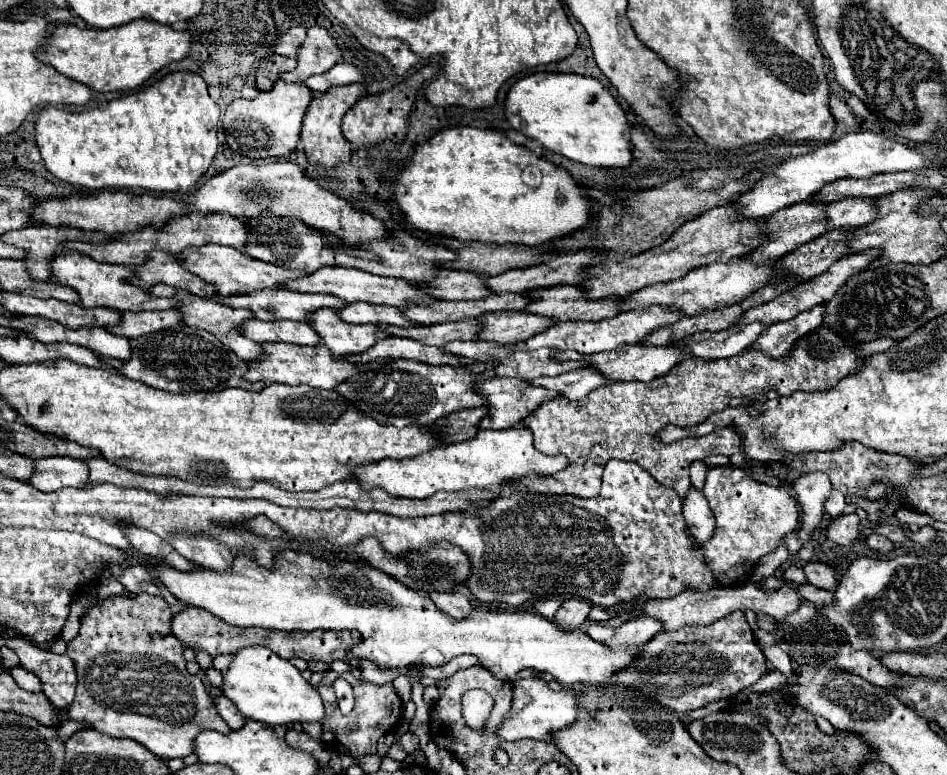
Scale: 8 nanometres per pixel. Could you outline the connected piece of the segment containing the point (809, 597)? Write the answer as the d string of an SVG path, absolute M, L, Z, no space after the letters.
M803 583L797 587L801 599L813 603L815 607L821 607L821 605L831 605L833 603L833 593L831 591L825 591L825 589L817 589L809 583Z

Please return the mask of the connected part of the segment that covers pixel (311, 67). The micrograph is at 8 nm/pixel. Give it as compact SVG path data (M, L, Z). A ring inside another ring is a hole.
M309 27L303 45L297 51L297 67L281 73L279 77L287 83L303 83L315 73L329 71L341 59L339 47L333 43L323 27Z

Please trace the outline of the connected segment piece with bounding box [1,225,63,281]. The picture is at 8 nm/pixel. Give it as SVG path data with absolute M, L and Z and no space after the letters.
M29 225L25 229L9 231L1 235L3 243L15 245L17 249L25 251L25 265L29 277L35 281L49 281L49 257L53 257L59 247L63 245L63 235L59 227L47 225Z

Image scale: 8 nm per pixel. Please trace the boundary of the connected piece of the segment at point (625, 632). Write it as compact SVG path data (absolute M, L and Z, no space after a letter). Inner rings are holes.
M639 615L623 623L617 629L607 627L607 625L595 625L595 623L585 625L585 633L593 641L599 641L609 647L621 647L621 645L641 647L645 641L651 641L661 631L663 631L661 621L657 621L655 617L647 617L647 615Z

